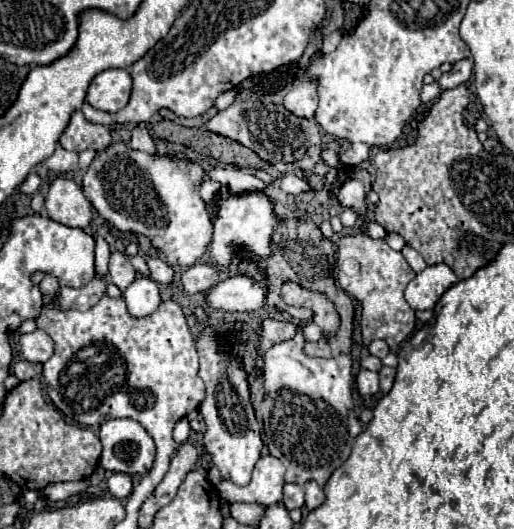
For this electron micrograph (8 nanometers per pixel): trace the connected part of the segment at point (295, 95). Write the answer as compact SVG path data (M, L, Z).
M302 80L298 86L294 86L286 96L284 96L284 108L294 112L300 118L312 118L316 108L318 108L318 94L316 94L316 84Z

